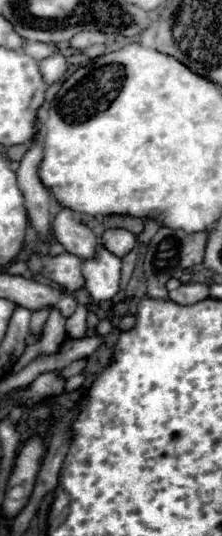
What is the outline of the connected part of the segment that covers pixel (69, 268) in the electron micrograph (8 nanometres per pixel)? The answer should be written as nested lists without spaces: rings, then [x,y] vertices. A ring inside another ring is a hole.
[[[61,253],[57,257],[35,255],[29,261],[29,269],[35,273],[43,273],[47,279],[61,285],[67,293],[75,293],[85,287],[85,279],[79,271],[79,259],[71,253]]]

